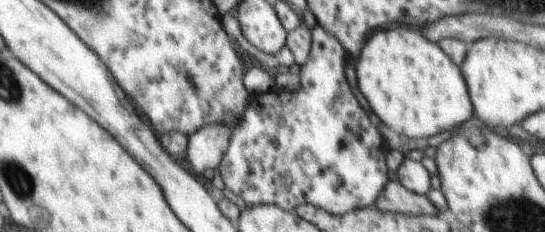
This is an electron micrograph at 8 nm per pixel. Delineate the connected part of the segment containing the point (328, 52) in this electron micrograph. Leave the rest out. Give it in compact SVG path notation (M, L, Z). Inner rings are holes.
M318 24L311 30L311 39L311 51L308 60L301 66L300 88L298 90L278 90L275 87L268 90L267 93L255 94L254 97L250 97L249 106L239 120L239 124L232 130L231 138L228 141L228 150L218 170L220 170L225 187L230 188L236 196L240 196L246 205L276 205L289 213L295 213L295 208L306 202L335 215L341 215L364 207L372 207L378 195L382 192L384 185L390 181L385 161L389 148L376 126L370 122L367 112L360 106L348 85L344 75L344 66L346 65L344 55L346 52L340 41Z

